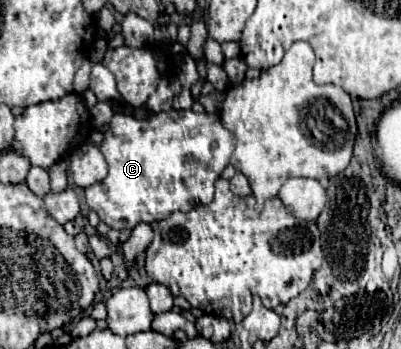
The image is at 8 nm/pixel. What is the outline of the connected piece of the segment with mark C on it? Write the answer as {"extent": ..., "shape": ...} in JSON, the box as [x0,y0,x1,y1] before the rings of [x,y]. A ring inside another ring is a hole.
{"extent":[86,110,234,230],"shape":[[[168,110],[146,120],[114,114],[100,150],[110,170],[102,182],[86,188],[86,202],[104,224],[122,230],[210,202],[216,178],[230,164],[234,134],[218,122],[218,114]]]}

